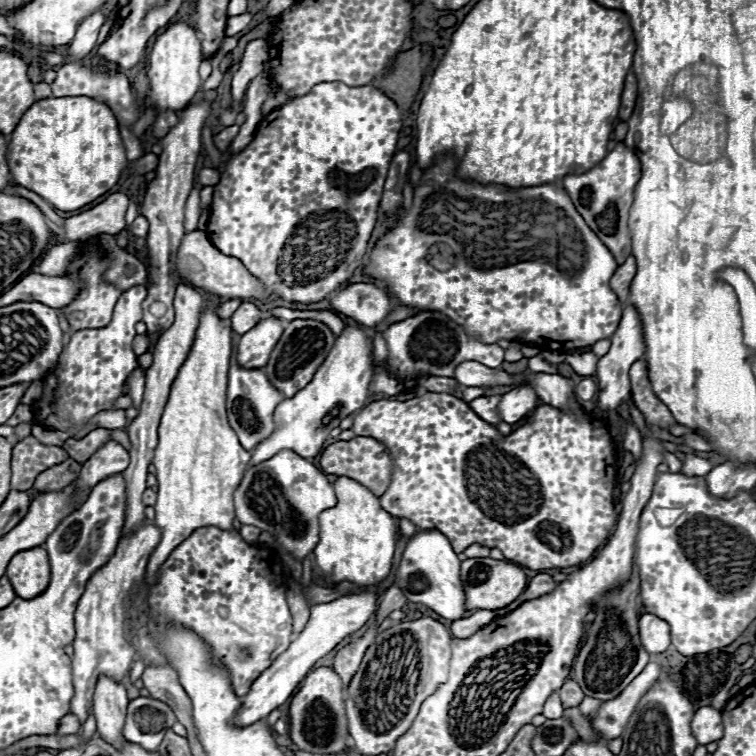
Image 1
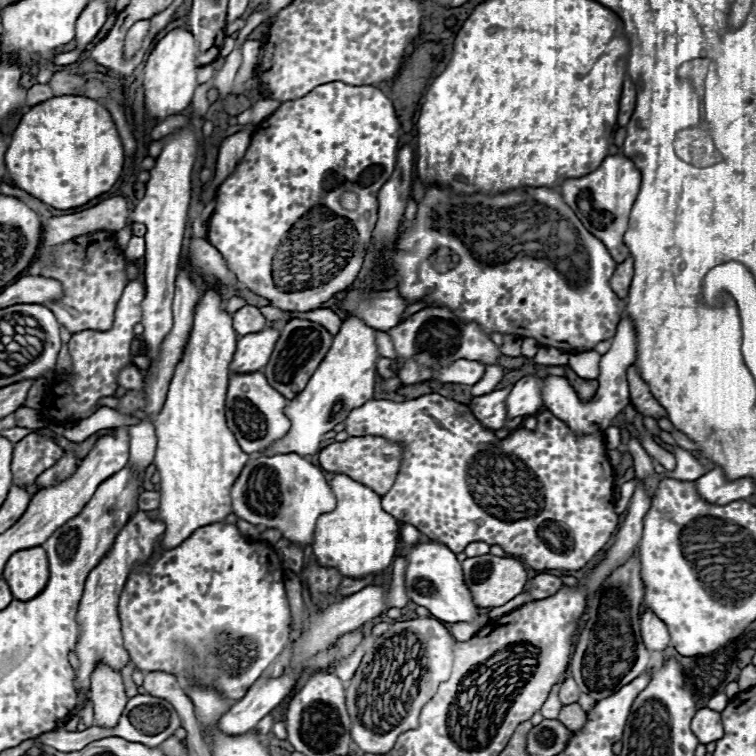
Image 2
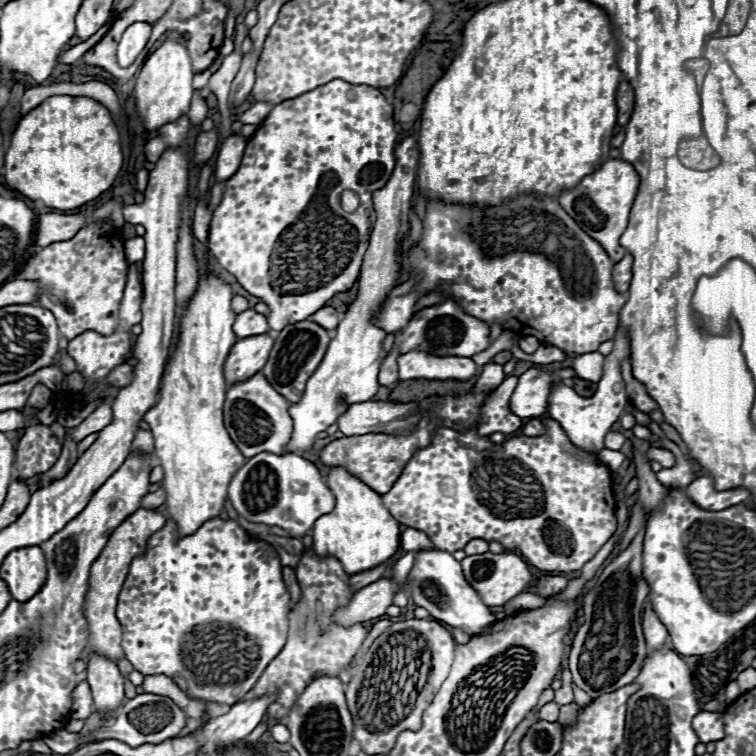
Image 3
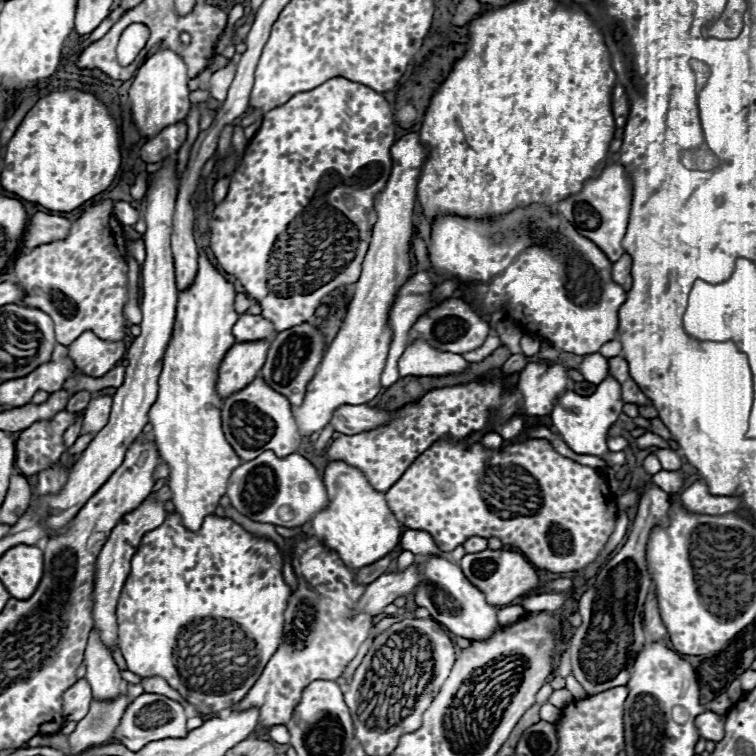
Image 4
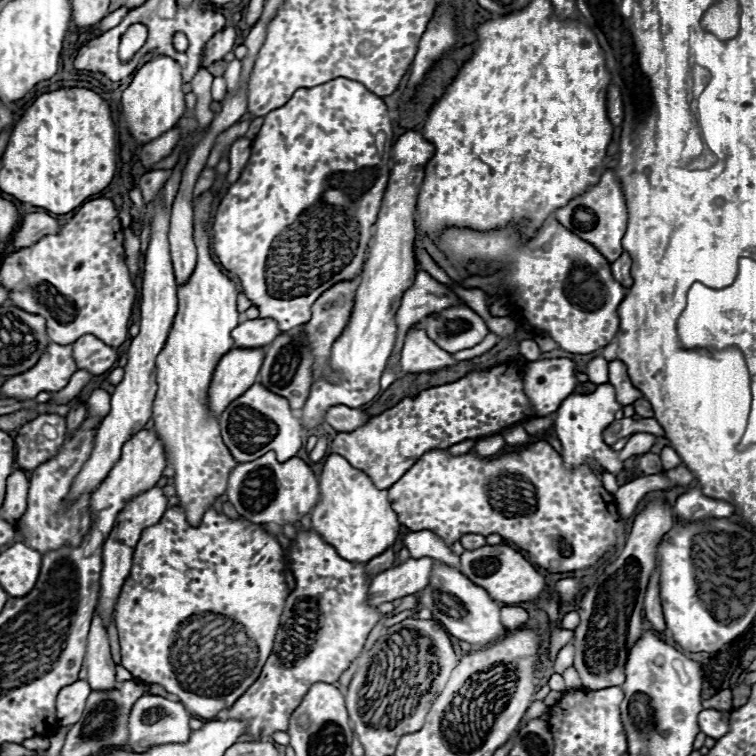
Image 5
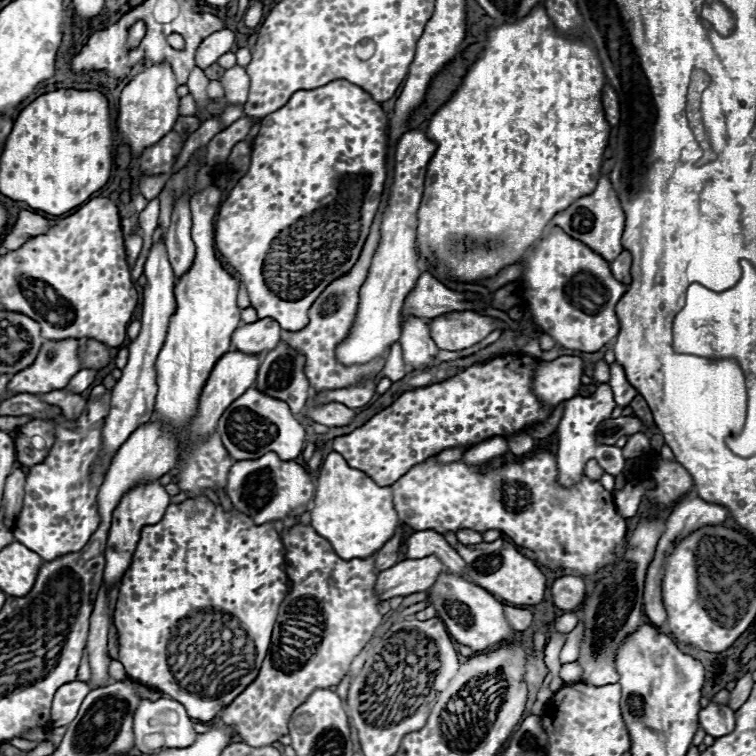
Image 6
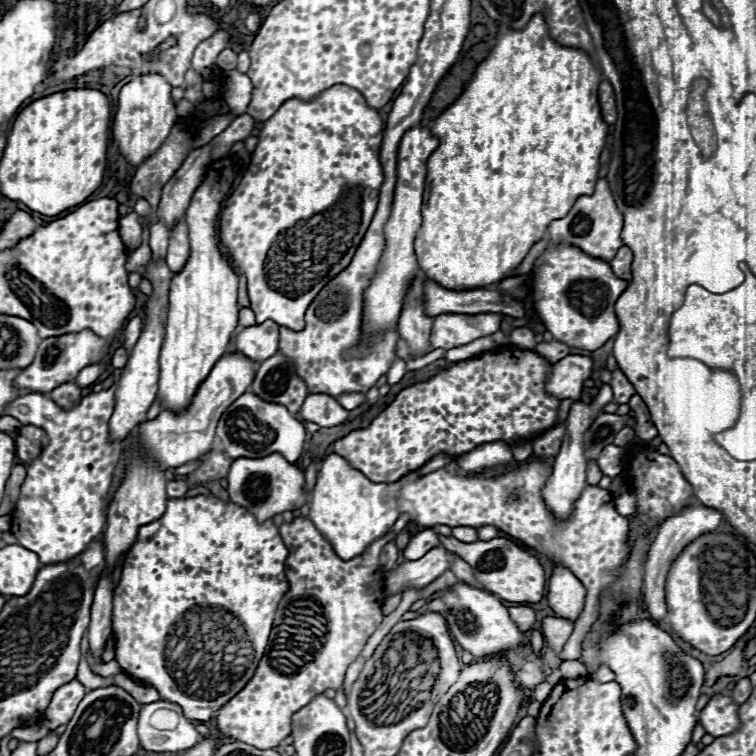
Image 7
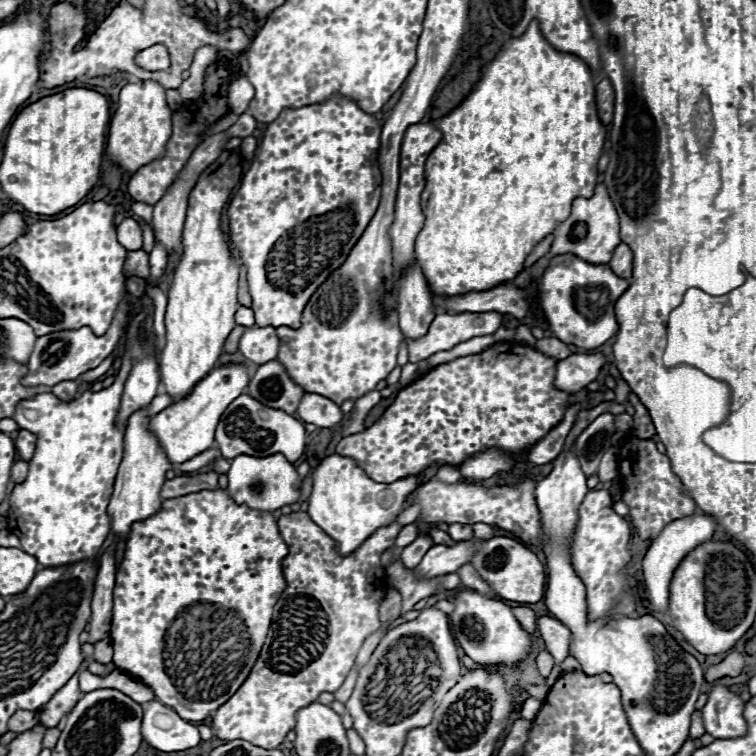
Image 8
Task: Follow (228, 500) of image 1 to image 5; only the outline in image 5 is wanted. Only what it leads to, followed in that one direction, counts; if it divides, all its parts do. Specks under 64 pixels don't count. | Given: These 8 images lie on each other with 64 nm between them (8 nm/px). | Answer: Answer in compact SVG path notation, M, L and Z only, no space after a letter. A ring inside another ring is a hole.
M206 190L198 198L194 198L194 242L198 248L198 262L190 278L178 286L178 314L172 322L168 340L162 348L162 352L156 358L156 382L158 382L158 394L154 400L154 428L158 432L158 438L162 440L168 462L174 466L174 488L176 496L180 498L180 506L186 510L186 518L192 526L196 526L208 506L214 504L214 500L226 492L226 482L230 470L238 464L228 448L222 442L218 420L210 416L206 408L206 398L208 398L208 386L214 374L214 368L218 360L232 350L234 340L230 332L240 324L240 312L236 310L236 284L218 268L218 264L210 256L210 236L208 236L208 226L210 226L210 212L212 204L216 200L216 190Z

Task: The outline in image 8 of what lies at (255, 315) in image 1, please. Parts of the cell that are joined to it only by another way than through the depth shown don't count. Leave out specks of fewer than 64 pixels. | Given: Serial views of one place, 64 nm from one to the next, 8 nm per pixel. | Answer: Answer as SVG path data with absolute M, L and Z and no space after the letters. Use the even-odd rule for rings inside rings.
M274 326L264 328L248 328L240 338L240 352L254 364L266 364L276 360L278 354L278 336Z

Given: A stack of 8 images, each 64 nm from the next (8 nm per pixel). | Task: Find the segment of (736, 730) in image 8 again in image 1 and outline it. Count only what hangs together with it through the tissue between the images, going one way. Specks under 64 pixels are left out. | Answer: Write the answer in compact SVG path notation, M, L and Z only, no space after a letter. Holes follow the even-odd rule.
M710 706L698 708L698 712L694 714L694 720L692 720L692 734L696 736L698 744L702 744L702 746L720 740L722 738L720 712Z

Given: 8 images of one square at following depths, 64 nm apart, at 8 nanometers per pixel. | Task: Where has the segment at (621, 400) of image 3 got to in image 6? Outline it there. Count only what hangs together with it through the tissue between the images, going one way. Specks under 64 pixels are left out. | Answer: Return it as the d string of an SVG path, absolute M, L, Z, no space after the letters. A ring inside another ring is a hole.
M600 384L598 390L590 396L590 398L580 398L580 396L574 396L566 402L566 408L564 408L564 416L560 420L560 426L558 426L558 452L556 452L556 464L558 464L558 486L562 488L570 488L574 484L578 484L578 480L584 476L584 466L590 458L594 458L596 454L598 456L606 456L608 452L614 452L614 456L620 456L620 470L624 468L626 460L622 456L622 450L616 448L616 446L598 446L596 444L596 426L610 418L612 414L612 408L616 406L614 398L612 398L612 390L608 384Z

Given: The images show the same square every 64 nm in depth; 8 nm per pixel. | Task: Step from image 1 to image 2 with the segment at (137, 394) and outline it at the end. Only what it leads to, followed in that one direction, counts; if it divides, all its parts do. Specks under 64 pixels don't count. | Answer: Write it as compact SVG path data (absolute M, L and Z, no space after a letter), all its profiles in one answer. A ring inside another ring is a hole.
M126 366L118 374L118 384L124 386L126 390L140 390L142 388L142 374L136 366Z

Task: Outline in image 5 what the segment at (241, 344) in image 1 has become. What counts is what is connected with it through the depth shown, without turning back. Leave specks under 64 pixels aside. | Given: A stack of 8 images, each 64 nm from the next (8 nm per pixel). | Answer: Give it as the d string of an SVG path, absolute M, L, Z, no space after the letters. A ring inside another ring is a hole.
M232 348L222 356L208 388L208 412L212 416L220 416L230 400L242 396L256 382L262 356L262 348Z

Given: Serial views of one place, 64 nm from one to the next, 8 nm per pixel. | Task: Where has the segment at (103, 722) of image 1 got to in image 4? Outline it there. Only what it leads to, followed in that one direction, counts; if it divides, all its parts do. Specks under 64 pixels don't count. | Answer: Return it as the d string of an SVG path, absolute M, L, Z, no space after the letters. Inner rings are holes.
M96 628L88 636L84 664L88 668L86 680L90 682L92 694L98 700L116 698L122 692L120 668L116 666L116 662L112 658L112 652L102 644Z

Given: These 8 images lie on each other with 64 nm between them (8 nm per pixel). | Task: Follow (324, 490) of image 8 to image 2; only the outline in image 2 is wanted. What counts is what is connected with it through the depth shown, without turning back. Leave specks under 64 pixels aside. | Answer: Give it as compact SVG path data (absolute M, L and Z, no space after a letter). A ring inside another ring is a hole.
M334 474L334 478L330 480L330 488L334 490L334 494L338 498L338 506L332 512L328 512L326 516L320 516L318 522L316 522L314 542L312 542L316 560L322 566L336 566L342 572L342 576L348 576L348 578L364 578L368 574L384 572L390 566L390 562L394 558L394 552L398 548L400 522L394 516L390 516L388 512L382 510L380 496L374 490L370 490L368 486L352 480L346 474Z

